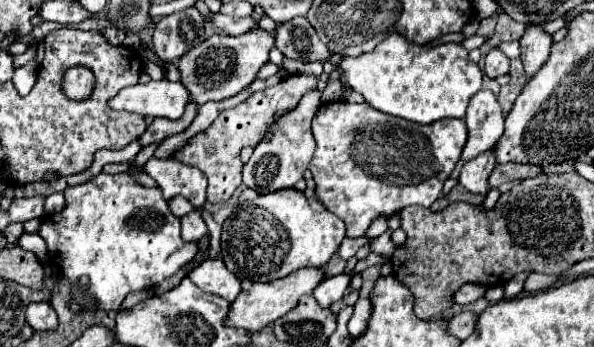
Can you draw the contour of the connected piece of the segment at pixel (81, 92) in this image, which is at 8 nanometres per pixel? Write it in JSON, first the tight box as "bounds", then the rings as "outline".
{"bounds":[62,65,94,101],"outline":[[[74,65],[62,79],[62,89],[72,101],[84,101],[94,89],[94,73],[84,65]]]}

